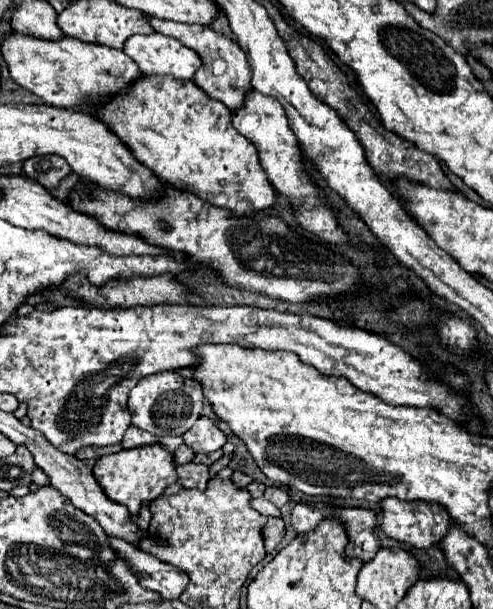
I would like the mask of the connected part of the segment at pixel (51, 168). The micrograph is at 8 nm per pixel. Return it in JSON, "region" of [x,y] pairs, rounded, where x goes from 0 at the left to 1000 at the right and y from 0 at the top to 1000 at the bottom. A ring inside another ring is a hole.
{"region":[[[112,253],[67,256],[67,259],[51,263],[47,279],[63,296],[75,296],[95,312],[112,312],[120,305],[120,299],[136,286],[144,286],[140,269],[124,256],[112,256]]]}

